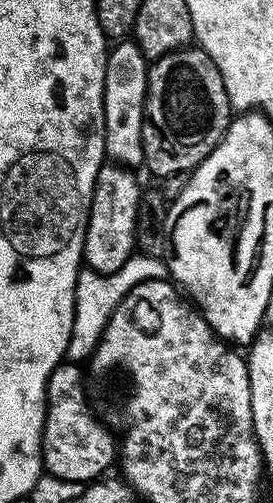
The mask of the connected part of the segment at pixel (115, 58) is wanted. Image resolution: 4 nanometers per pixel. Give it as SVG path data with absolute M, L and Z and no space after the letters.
M122 39L106 55L104 71L104 127L106 128L106 157L123 167L141 166L142 120L146 110L146 74L148 62L132 39Z

